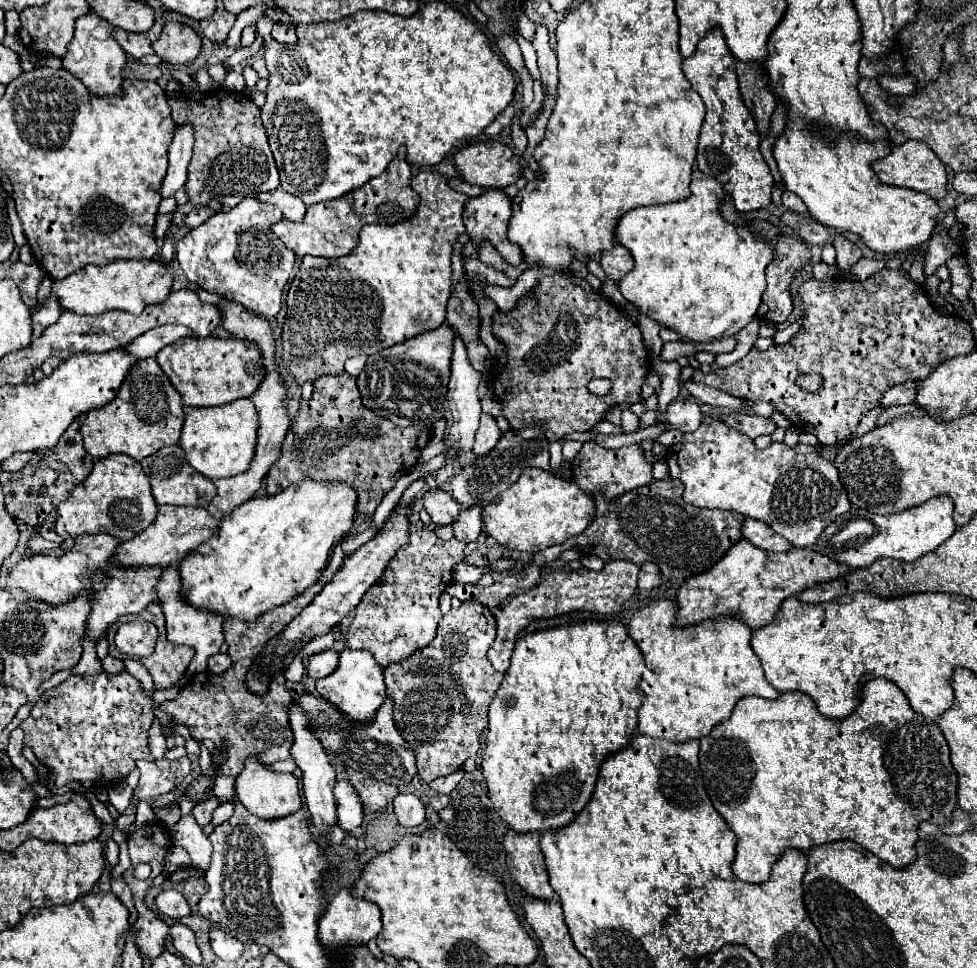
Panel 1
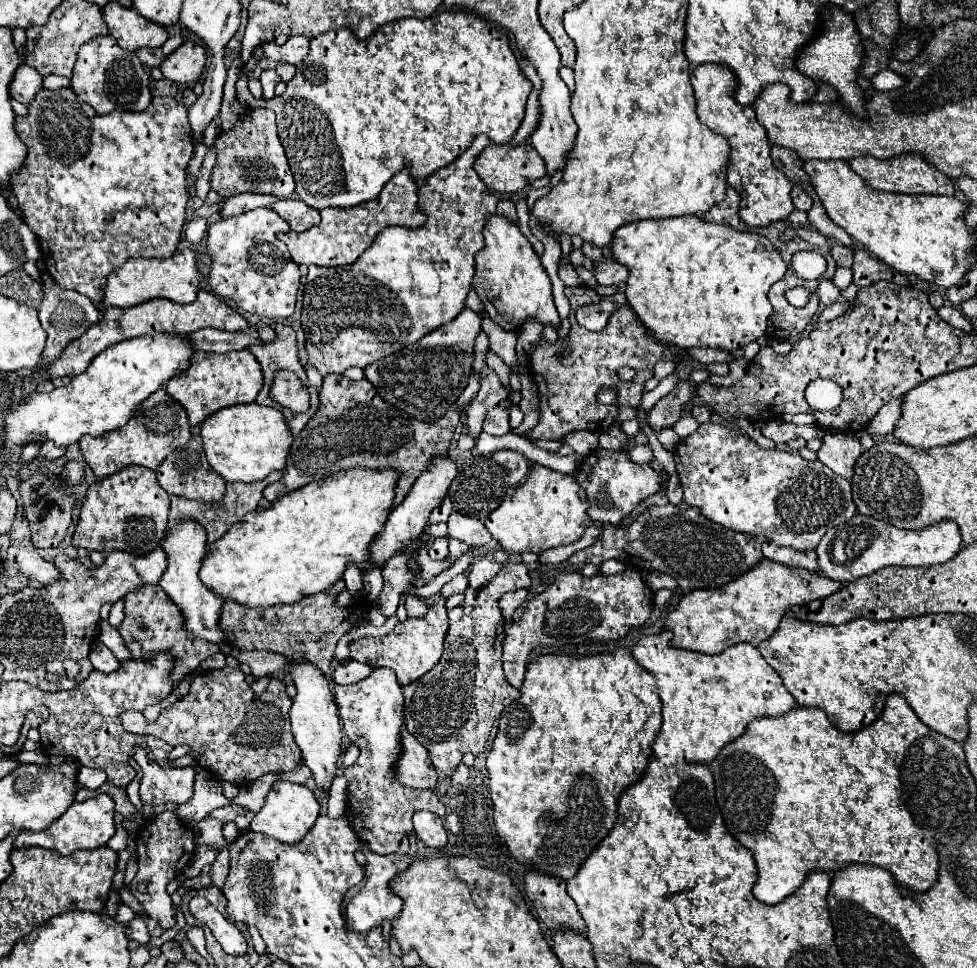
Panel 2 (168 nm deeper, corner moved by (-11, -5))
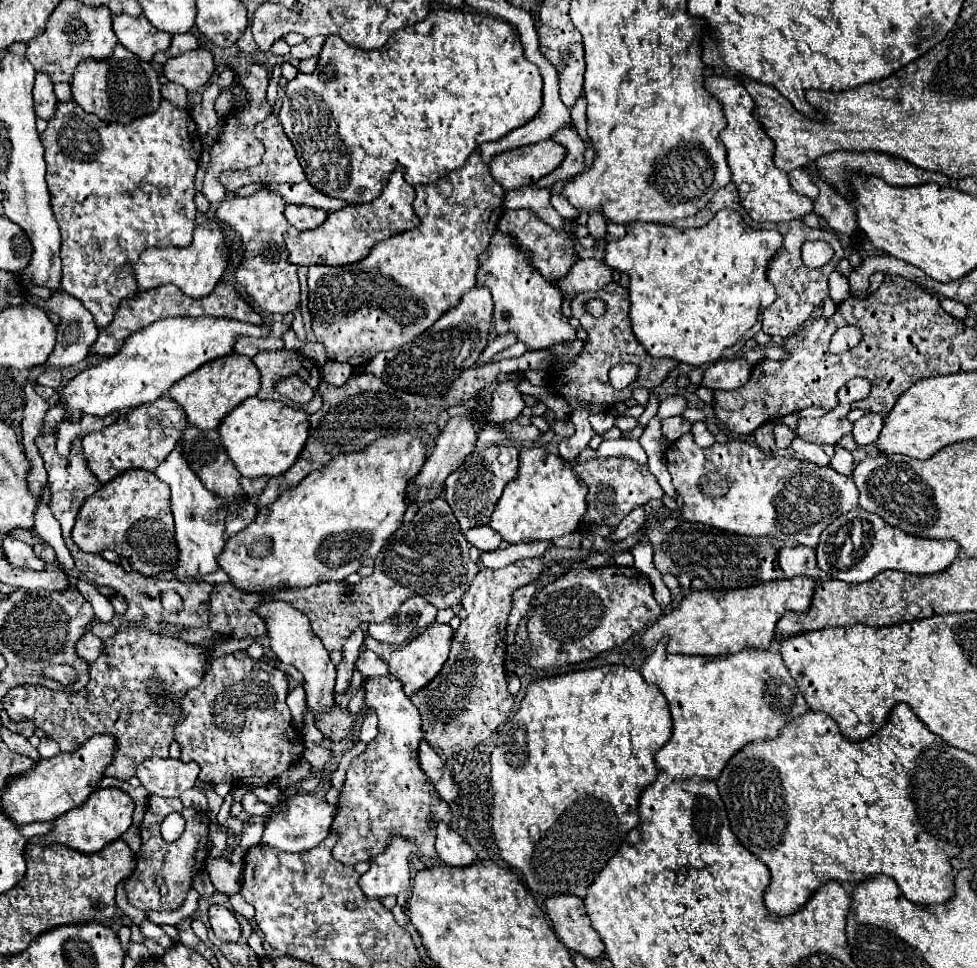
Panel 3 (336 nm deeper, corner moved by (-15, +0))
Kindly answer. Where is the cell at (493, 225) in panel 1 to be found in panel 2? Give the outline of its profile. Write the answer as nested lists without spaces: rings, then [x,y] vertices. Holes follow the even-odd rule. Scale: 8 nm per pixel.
[[[492,214],[486,218],[484,242],[484,248],[476,252],[476,274],[472,286],[490,318],[504,330],[518,330],[526,318],[536,318],[558,328],[560,318],[554,306],[550,278],[518,226],[500,214]]]

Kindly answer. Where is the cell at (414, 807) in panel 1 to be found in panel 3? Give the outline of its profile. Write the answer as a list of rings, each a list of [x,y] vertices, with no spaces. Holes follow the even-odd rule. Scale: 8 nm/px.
[[[446,823],[438,825],[436,851],[440,853],[440,859],[450,867],[468,867],[478,861],[470,845]]]

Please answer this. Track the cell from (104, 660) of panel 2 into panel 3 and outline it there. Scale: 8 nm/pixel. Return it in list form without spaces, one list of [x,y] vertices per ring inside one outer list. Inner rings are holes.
[[[86,631],[78,643],[76,643],[76,651],[78,651],[78,657],[84,659],[84,661],[94,661],[98,655],[100,655],[100,649],[102,649],[102,639],[92,635],[90,631]]]

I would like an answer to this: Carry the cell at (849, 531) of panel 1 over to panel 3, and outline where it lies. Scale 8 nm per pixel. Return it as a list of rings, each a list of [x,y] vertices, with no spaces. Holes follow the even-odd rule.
[[[864,509],[848,511],[836,517],[820,535],[820,543],[816,547],[818,567],[832,579],[840,579],[846,583],[866,583],[874,575],[894,569],[912,575],[934,575],[948,569],[958,557],[960,547],[954,541],[932,541],[922,537],[912,537],[902,533],[896,527],[890,527],[874,513]],[[838,537],[846,537],[838,555]]]

